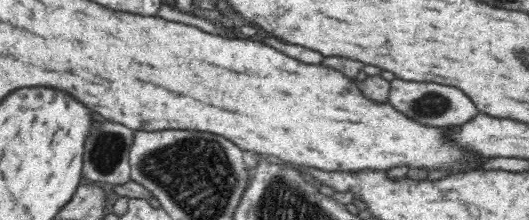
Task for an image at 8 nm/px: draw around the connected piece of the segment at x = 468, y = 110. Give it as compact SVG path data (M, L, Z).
M399 78L389 81L389 84L388 100L391 107L406 118L411 118L427 128L453 128L453 126L466 124L480 113L474 102L459 88L453 88L453 86L434 82L406 81Z

